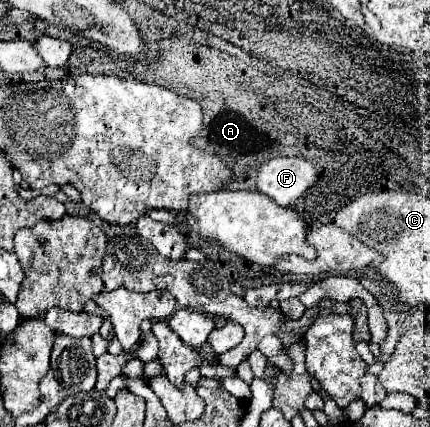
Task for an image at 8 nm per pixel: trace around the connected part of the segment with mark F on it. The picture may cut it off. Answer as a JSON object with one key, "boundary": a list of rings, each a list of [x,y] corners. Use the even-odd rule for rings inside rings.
{"boundary":[[[274,157],[266,161],[258,171],[258,193],[268,195],[278,205],[292,205],[302,193],[306,193],[314,181],[318,179],[318,171],[314,163],[304,157]]]}

